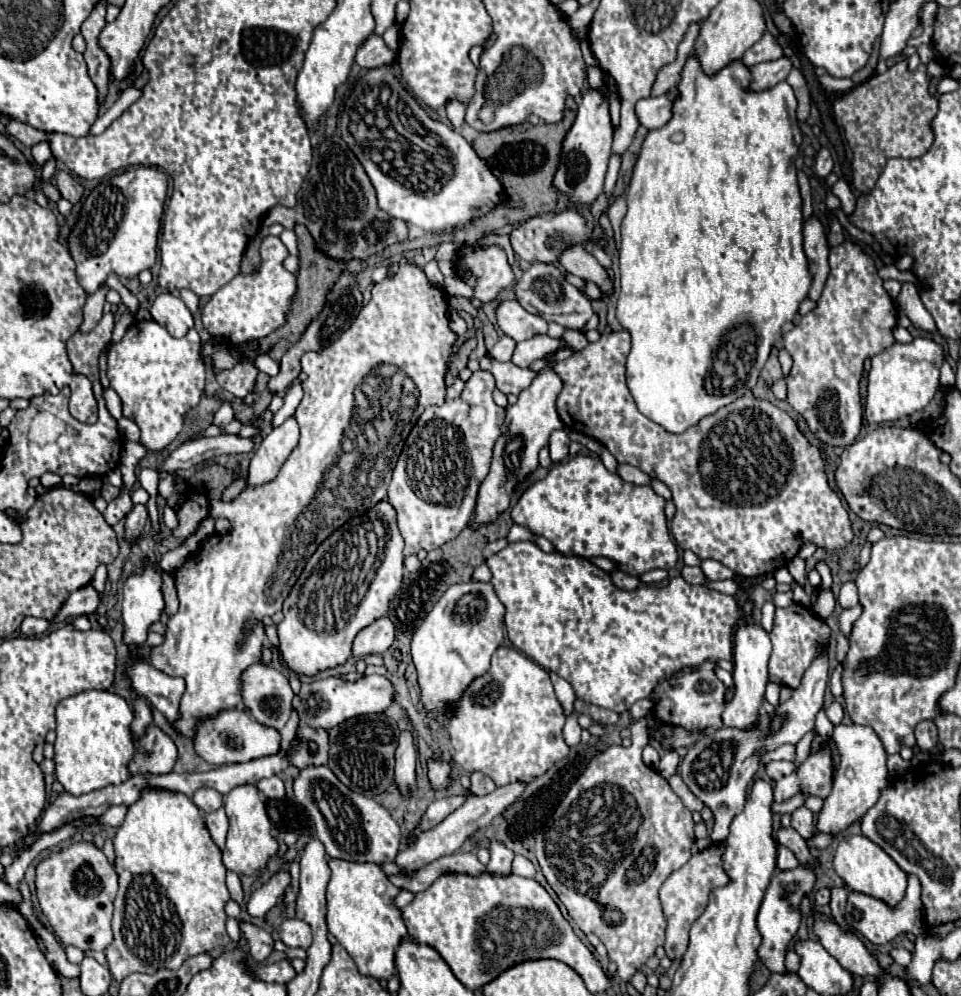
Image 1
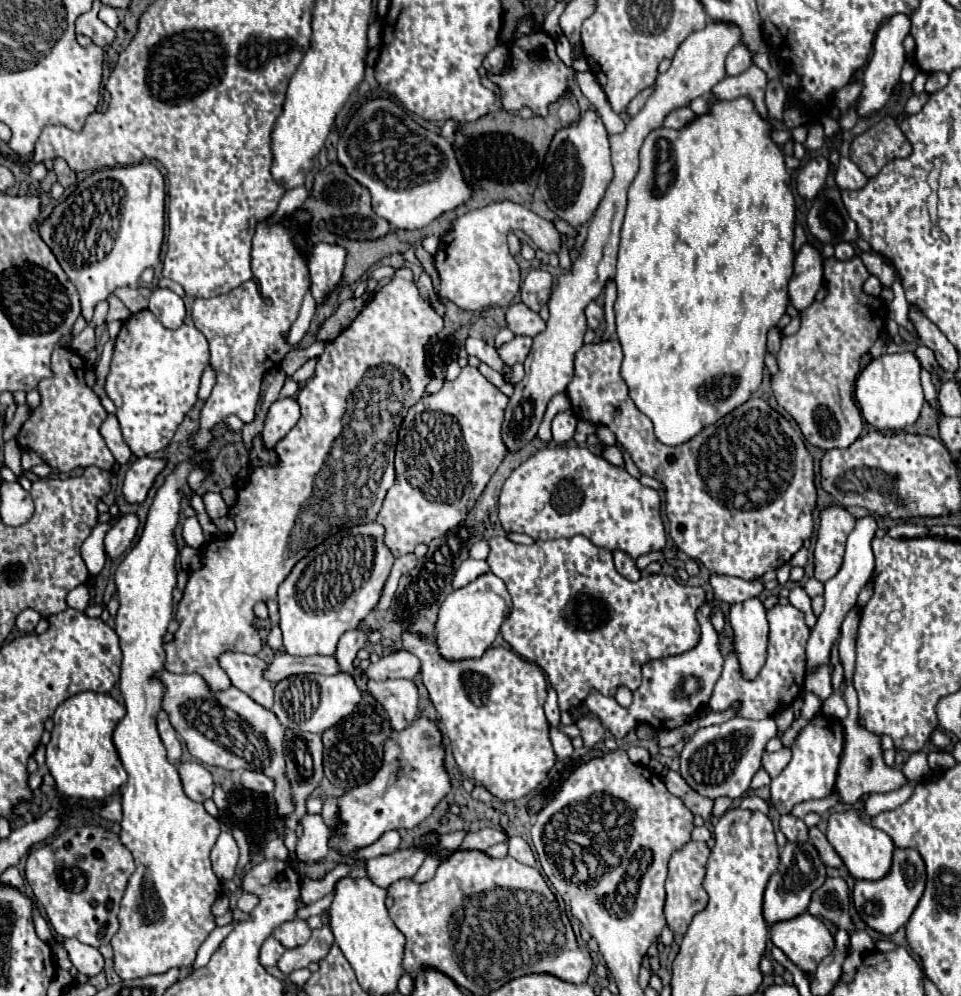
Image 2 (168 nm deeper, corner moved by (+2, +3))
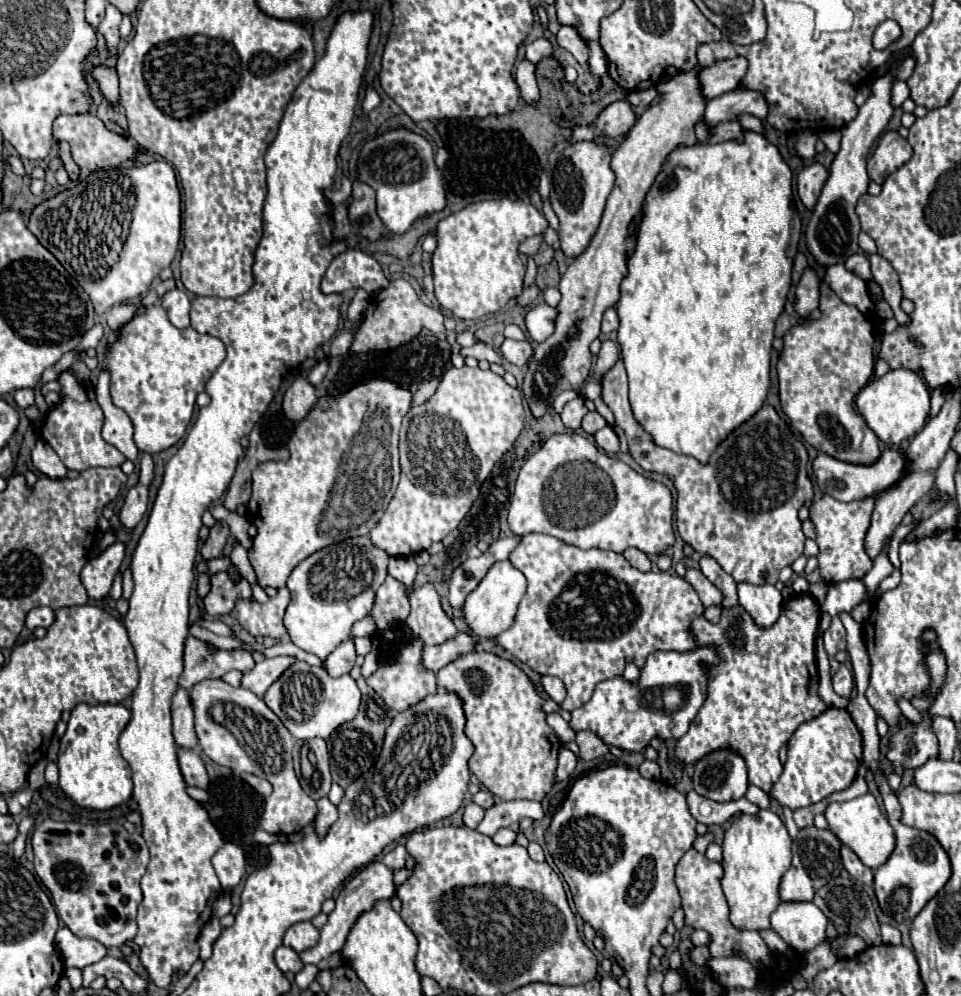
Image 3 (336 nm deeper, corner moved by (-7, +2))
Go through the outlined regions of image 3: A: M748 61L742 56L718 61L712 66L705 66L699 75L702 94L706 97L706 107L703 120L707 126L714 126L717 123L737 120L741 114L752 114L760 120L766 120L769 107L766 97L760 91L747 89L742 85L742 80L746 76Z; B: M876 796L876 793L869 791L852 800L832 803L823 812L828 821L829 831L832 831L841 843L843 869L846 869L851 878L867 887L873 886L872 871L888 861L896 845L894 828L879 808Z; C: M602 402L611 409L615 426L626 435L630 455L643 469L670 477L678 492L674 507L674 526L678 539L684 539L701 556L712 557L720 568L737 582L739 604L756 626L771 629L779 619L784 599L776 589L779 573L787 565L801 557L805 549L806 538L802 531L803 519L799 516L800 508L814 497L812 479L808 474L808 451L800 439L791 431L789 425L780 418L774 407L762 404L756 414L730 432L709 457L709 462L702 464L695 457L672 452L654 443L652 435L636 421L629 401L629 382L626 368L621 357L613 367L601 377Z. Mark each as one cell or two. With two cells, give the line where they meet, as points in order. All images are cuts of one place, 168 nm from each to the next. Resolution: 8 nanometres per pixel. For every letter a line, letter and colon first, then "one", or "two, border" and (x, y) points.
A: two, border (741, 84), (724, 92), (707, 100)
B: two, border (841, 844), (845, 844), (871, 871)
C: two, border (737, 583), (744, 581), (751, 584), (769, 583), (773, 585)

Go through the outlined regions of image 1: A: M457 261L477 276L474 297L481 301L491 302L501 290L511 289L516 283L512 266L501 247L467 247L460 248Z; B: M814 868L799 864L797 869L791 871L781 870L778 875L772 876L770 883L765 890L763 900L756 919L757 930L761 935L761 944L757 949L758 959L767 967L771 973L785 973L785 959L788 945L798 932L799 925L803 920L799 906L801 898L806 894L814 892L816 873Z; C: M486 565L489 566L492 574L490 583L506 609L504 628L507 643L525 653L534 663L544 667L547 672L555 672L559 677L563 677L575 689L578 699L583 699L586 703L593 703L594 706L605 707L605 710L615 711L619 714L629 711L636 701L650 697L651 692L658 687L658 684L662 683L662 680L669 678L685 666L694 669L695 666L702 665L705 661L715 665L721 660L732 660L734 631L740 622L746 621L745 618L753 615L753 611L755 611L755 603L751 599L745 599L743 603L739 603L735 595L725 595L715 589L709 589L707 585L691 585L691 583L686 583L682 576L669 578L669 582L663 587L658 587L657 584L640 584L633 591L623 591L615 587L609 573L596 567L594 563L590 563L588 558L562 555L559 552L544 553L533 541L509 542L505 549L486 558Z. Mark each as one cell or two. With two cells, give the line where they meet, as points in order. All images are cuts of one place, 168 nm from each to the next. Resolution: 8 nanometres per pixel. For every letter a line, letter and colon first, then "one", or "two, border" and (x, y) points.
A: one
B: one
C: one

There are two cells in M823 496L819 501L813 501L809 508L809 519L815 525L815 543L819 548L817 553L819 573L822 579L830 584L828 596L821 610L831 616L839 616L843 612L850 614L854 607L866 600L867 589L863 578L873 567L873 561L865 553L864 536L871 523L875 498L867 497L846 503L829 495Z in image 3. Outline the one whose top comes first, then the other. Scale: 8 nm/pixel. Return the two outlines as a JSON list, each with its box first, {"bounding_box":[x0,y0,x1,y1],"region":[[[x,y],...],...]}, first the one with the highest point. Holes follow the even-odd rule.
[{"bounding_box":[809,495,875,584],"region":[[[823,495],[819,501],[813,501],[809,508],[809,519],[816,529],[815,543],[819,552],[819,573],[828,584],[836,584],[840,581],[862,577],[873,567],[864,549],[864,536],[871,523],[871,516],[875,507],[875,498],[867,497],[862,500],[842,502]]]},{"bounding_box":[821,577,867,616],"region":[[[862,577],[847,579],[836,584],[830,584],[830,588],[821,610],[831,616],[839,616],[841,613],[854,609],[859,603],[866,600],[867,589]]]}]

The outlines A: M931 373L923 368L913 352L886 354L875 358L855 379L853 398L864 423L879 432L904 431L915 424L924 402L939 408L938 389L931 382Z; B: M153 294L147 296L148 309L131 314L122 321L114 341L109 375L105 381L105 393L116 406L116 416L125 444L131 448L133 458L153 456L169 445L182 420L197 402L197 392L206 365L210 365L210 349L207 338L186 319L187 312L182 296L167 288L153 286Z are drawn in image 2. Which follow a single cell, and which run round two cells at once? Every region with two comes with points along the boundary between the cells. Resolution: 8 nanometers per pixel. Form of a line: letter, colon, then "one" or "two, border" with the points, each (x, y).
A: two, border (922, 367), (919, 379), (923, 397), (926, 400)
B: two, border (148, 308), (166, 327), (179, 327), (187, 320)

